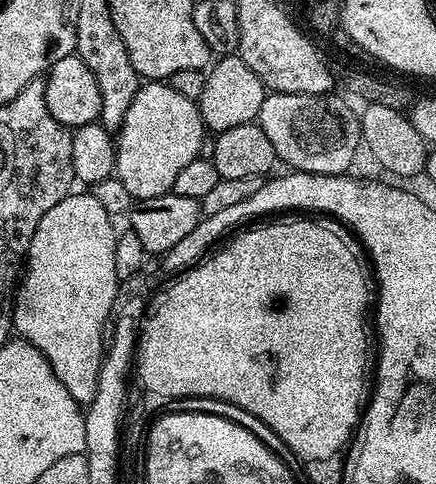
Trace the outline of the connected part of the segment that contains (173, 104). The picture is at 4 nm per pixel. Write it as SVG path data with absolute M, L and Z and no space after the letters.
M144 81L117 131L114 177L135 200L172 193L173 180L177 180L181 168L200 157L203 134L205 127L196 102L173 92L166 81Z

